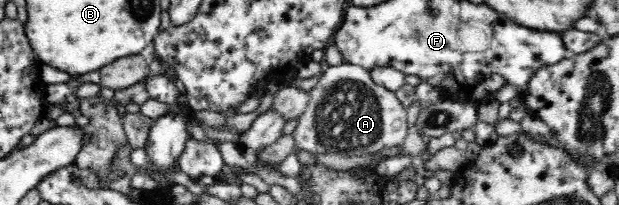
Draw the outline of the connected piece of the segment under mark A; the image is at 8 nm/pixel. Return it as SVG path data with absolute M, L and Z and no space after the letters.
M357 65L324 67L320 74L291 136L298 151L350 158L401 146L410 128L407 108L395 92L375 84L369 71Z

